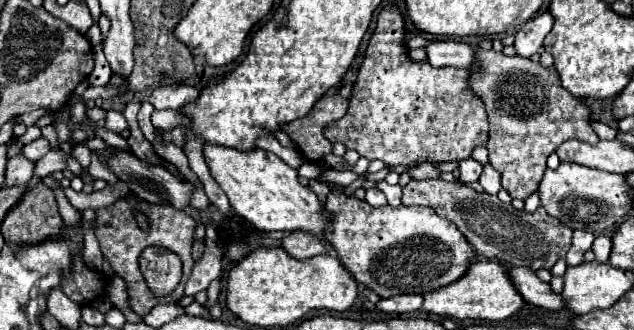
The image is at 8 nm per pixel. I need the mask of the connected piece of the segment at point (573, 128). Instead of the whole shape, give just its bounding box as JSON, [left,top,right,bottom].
[468,50,600,200]

